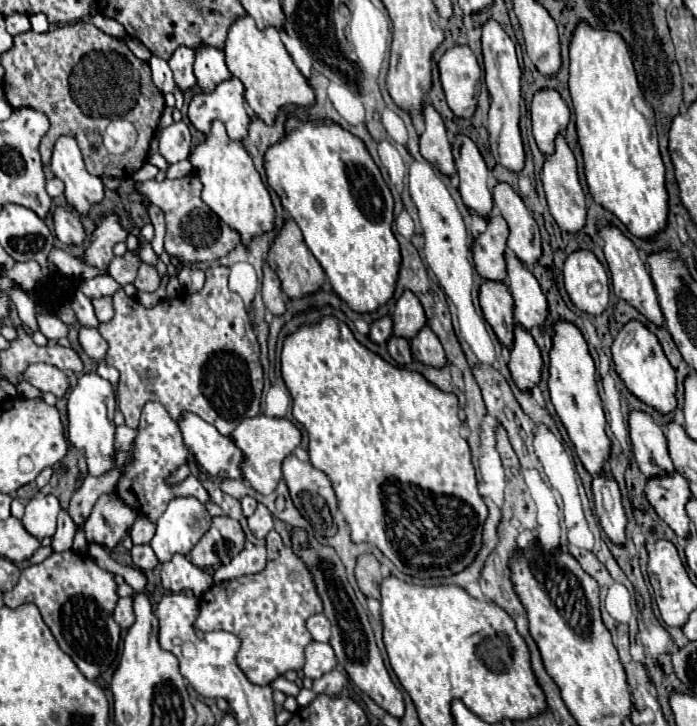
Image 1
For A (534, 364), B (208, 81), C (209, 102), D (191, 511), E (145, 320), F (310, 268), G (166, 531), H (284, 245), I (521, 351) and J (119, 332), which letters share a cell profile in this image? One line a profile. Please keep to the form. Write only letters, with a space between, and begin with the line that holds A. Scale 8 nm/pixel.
A I
B
C
D G
E J
F H

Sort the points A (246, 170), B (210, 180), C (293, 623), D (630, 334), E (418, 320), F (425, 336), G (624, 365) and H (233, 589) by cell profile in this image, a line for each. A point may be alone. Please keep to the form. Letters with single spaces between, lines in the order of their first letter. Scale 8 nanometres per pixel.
A B
C H
D G
E
F

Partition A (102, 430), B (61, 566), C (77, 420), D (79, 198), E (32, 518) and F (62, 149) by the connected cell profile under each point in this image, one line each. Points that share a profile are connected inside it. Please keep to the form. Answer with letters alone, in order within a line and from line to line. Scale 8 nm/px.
A C
B
D F
E

